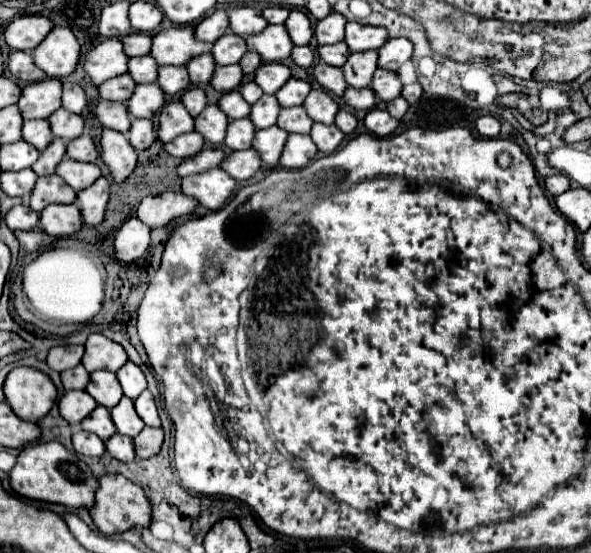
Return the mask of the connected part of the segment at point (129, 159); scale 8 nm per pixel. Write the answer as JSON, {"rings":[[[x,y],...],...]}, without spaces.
{"rings":[[[107,131],[101,133],[101,147],[99,147],[103,163],[109,167],[109,173],[115,183],[123,183],[137,165],[137,153],[127,143],[127,137],[119,131]]]}

